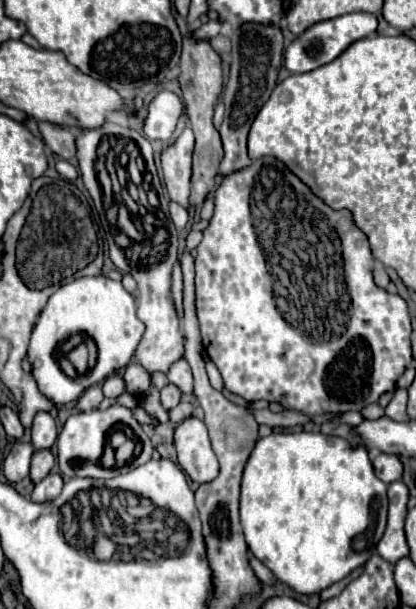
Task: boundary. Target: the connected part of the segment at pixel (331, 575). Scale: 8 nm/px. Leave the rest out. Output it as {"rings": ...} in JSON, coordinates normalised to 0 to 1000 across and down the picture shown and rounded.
{"rings":[[[719,708],[719,711],[651,711],[642,718],[623,718],[584,773],[584,790],[579,790],[577,805],[577,859],[589,872],[589,885],[594,895],[603,901],[603,908],[632,921],[632,928],[642,928],[661,947],[671,947],[675,957],[690,957],[695,964],[704,964],[714,974],[767,974],[776,967],[786,967],[791,961],[820,954],[825,947],[834,947],[849,934],[868,931],[892,911],[901,911],[901,898],[911,892],[911,885],[921,882],[925,872],[925,859],[930,859],[930,796],[921,790],[911,790],[897,777],[897,764],[887,757],[882,737],[873,731],[849,731],[844,724],[825,721],[825,718],[800,718],[800,714],[781,714],[772,708]]]}

